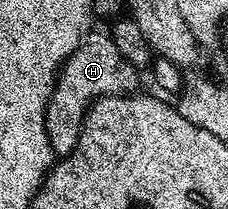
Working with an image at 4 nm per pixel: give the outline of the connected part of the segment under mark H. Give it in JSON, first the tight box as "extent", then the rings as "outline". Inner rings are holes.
{"extent":[45,32,139,158],"outline":[[[108,32],[85,34],[80,47],[68,57],[57,75],[57,83],[53,86],[51,99],[45,112],[45,130],[54,154],[58,158],[66,157],[79,143],[81,128],[89,106],[99,97],[119,97],[129,95],[138,88],[139,71],[123,55],[119,55],[119,47],[115,47],[112,36]]]}

